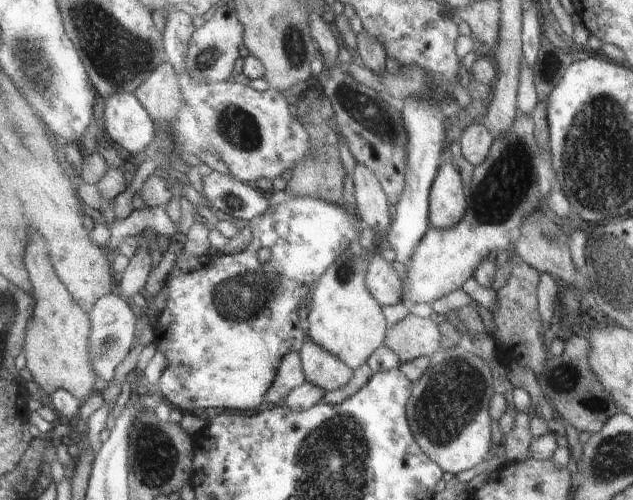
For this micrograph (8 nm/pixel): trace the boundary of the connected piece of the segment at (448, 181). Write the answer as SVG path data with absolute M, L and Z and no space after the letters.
M441 165L431 192L431 226L440 229L451 229L461 222L467 214L467 201L463 195L463 185L459 173L453 165Z

